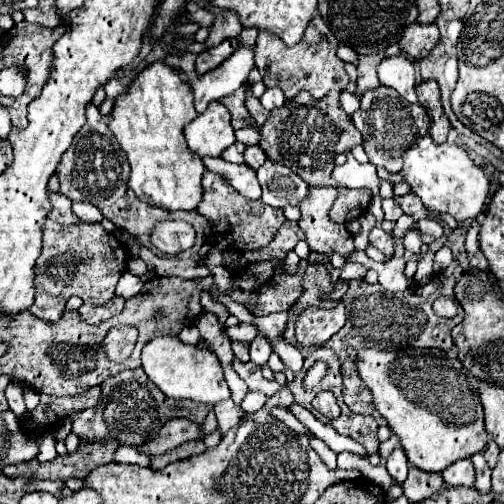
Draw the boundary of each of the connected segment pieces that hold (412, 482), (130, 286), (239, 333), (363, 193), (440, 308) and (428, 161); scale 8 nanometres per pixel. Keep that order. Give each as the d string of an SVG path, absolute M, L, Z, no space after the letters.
M410 466L408 478L402 482L402 488L404 488L404 496L410 502L422 502L436 490L446 488L446 482L440 478L440 474L424 474L424 470Z
M124 272L118 280L118 286L116 286L116 294L122 296L122 298L132 298L136 296L138 292L142 290L142 280L130 272Z
M240 322L238 326L232 326L232 328L228 328L226 332L228 332L228 336L230 336L232 340L252 342L252 340L256 338L256 334L258 334L258 328L256 328L254 324L244 324L244 322Z
M340 190L336 204L330 210L330 218L334 222L348 222L358 216L362 216L368 210L368 204L372 200L370 190L356 190L356 192L346 192Z
M438 296L438 298L434 300L432 308L434 308L434 312L436 312L438 316L442 316L442 318L454 318L454 316L456 316L456 302L450 300L450 298L446 298L446 296Z
M430 136L420 138L410 150L404 152L404 166L400 170L404 182L410 190L420 196L426 208L432 212L442 212L454 216L458 222L476 218L486 202L488 196L488 178L484 172L468 158L466 150L456 144L440 144L436 146Z

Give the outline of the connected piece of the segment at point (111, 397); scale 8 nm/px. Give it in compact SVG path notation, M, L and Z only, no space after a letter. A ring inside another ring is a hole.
M142 368L124 370L116 376L110 376L102 384L102 396L100 402L94 408L86 408L82 412L74 412L70 416L72 420L72 434L76 434L80 440L100 440L100 438L120 438L122 444L136 446L140 442L146 442L148 436L156 436L156 430L160 426L174 418L174 416L188 416L190 414L180 408L174 400L166 398L160 388L156 388L150 378L146 378Z

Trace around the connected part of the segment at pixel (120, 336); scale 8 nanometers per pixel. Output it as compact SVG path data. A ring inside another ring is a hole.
M116 326L104 338L104 352L114 362L124 362L134 350L136 338L138 338L138 330L134 326Z

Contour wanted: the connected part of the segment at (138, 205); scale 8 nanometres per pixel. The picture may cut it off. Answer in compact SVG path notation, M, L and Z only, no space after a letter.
M88 104L86 108L88 122L76 134L72 146L64 152L60 166L58 166L58 178L60 178L60 192L68 196L72 202L92 202L94 206L100 208L104 218L108 218L116 228L132 234L134 238L140 240L142 246L148 250L154 248L150 244L150 232L156 222L160 220L184 220L194 226L196 230L196 248L190 248L182 254L174 254L170 258L192 258L192 260L204 260L204 256L210 250L210 224L204 216L200 216L196 210L194 212L168 212L156 206L150 206L142 200L136 198L136 194L128 188L128 174L130 166L126 160L124 150L120 148L116 136L108 130L110 116L100 114L100 110L94 104Z

